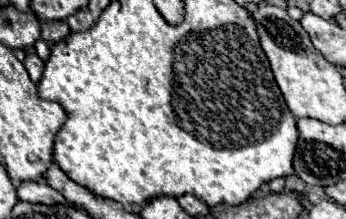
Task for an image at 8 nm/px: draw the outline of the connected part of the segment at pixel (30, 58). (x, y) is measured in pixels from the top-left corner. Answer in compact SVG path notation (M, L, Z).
M34 53L34 55L26 55L24 67L26 67L30 79L32 79L34 83L38 83L38 81L40 81L40 75L42 75L42 69L44 69L44 61L42 61L36 53Z

